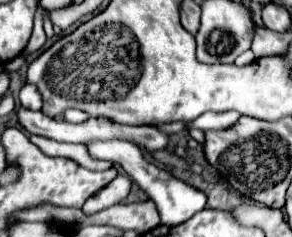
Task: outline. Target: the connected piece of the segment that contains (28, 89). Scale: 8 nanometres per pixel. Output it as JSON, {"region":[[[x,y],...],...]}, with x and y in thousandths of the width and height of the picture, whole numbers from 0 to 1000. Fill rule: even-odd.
{"region":[[[82,359],[75,367],[68,435],[89,460],[110,460],[110,468],[137,468],[144,460],[144,409],[137,409],[137,392],[130,392],[130,376],[116,359]]]}

